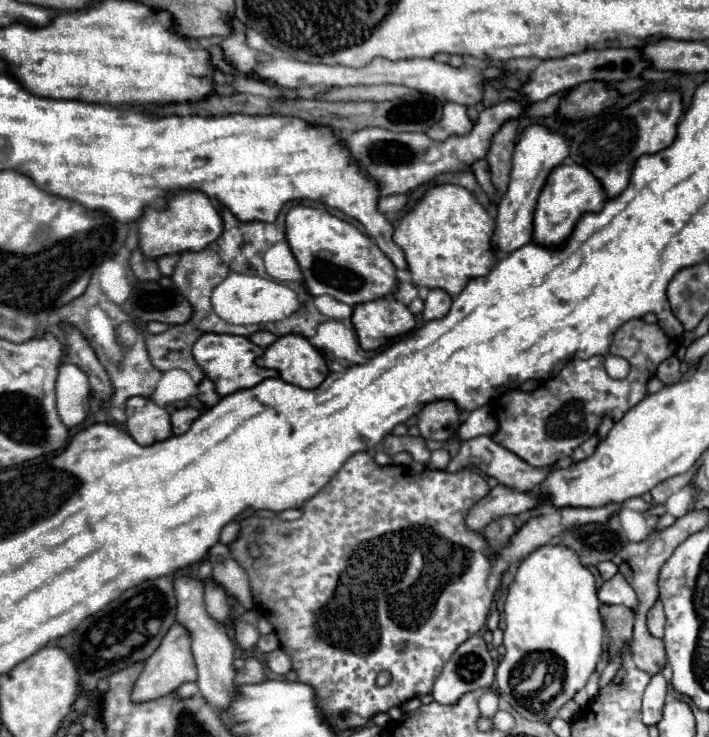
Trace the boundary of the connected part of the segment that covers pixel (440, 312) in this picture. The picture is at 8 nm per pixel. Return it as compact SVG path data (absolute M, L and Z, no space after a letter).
M432 289L424 303L426 303L426 309L424 309L422 317L424 317L424 321L432 321L432 319L440 319L440 317L444 317L444 313L448 313L448 309L452 305L452 297L442 289Z

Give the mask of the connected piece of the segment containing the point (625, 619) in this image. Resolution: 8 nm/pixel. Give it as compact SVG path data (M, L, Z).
M602 603L600 615L602 615L606 637L608 637L608 643L604 647L608 661L612 661L614 657L622 657L624 661L626 655L630 653L632 631L634 631L634 611L624 605Z

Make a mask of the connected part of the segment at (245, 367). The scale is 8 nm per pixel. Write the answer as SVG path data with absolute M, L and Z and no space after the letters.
M204 333L194 349L194 359L198 361L198 365L204 369L206 377L216 385L216 391L220 397L226 397L238 389L248 389L258 385L260 381L268 379L268 377L276 377L278 373L266 367L256 365L256 359L264 355L264 349L254 345L248 337L238 337L238 335L220 335L220 333Z

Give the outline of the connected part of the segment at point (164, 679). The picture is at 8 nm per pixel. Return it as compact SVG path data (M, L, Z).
M174 623L172 629L168 629L168 633L164 635L160 649L156 649L156 653L152 653L152 657L148 657L148 661L144 663L144 671L140 673L132 689L132 701L142 703L142 701L158 699L162 695L176 691L186 681L196 681L196 665L194 665L192 651L190 651L188 629L184 629L180 623Z

